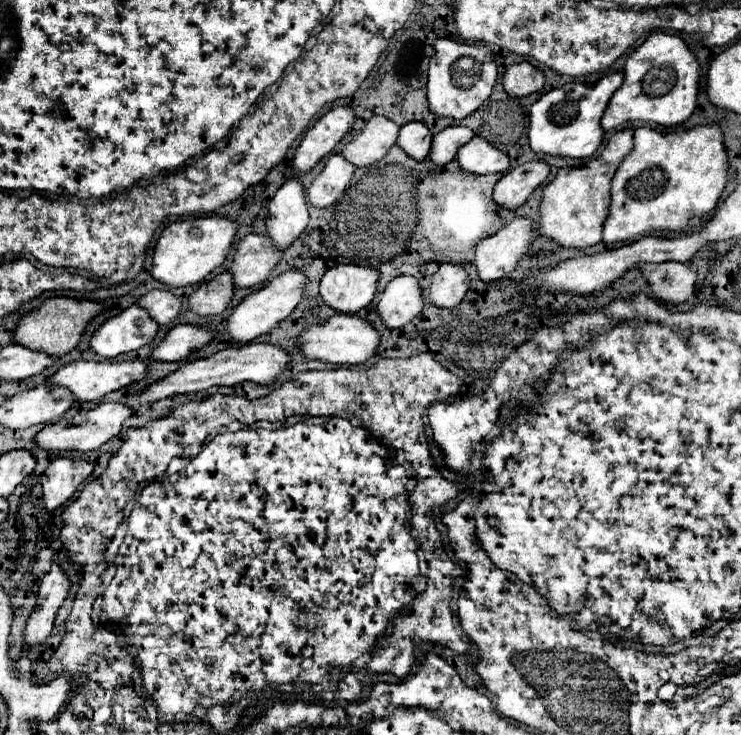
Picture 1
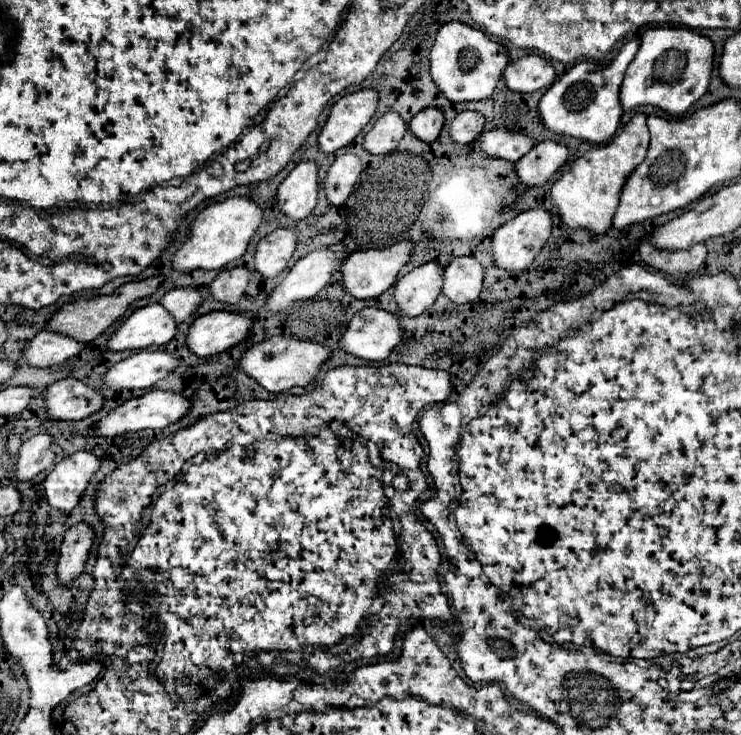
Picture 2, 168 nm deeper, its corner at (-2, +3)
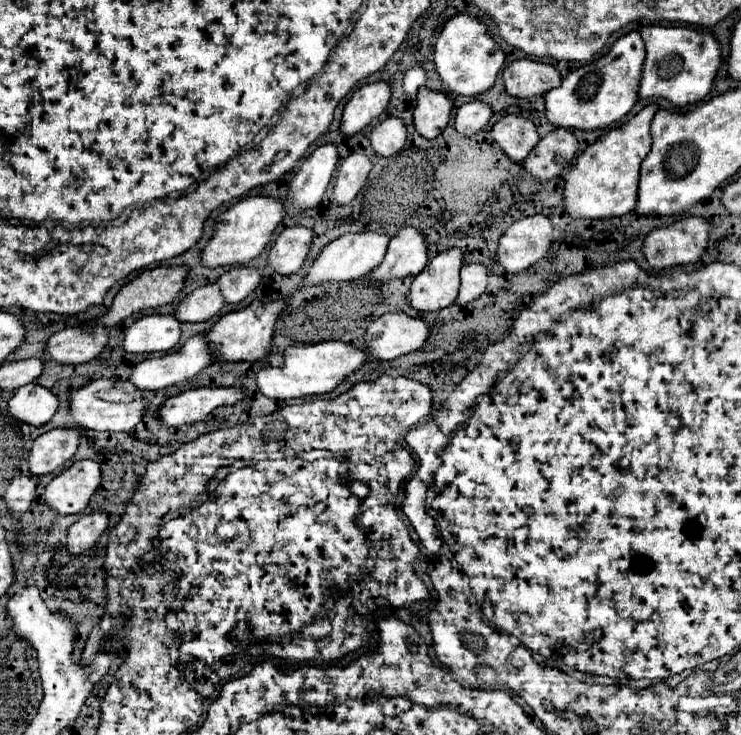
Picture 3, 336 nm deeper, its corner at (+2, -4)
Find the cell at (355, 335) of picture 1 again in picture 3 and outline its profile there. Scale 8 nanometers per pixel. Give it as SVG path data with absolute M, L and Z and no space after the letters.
M387 312L369 324L365 334L365 344L367 344L365 352L369 358L395 360L403 354L421 350L427 338L429 338L429 324L423 320L423 316L407 316L405 312Z

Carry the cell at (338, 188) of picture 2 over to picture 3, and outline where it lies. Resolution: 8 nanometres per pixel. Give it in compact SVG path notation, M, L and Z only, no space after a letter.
M351 154L339 166L339 176L335 180L335 202L349 204L357 192L365 186L365 180L373 168L371 158L365 154Z

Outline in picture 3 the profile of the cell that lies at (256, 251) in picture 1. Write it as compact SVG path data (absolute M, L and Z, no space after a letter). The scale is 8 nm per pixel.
M305 226L285 228L277 236L277 240L269 252L269 266L279 274L299 272L307 258L311 242L313 242L311 228L305 228Z

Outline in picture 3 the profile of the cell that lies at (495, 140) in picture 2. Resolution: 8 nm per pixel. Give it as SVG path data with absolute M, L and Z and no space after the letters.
M503 116L493 126L493 140L513 162L523 162L539 142L539 134L531 120L523 116Z

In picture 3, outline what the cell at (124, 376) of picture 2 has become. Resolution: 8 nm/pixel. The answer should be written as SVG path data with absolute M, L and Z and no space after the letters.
M203 334L189 338L179 352L143 360L133 368L131 382L139 390L161 390L197 376L215 362L213 350Z

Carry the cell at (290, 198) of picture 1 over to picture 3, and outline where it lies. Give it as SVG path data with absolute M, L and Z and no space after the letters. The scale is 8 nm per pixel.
M335 144L319 146L301 164L301 170L291 180L289 200L301 210L319 206L323 200L323 194L331 182L331 176L337 168L337 162L339 162L339 152L337 152Z

